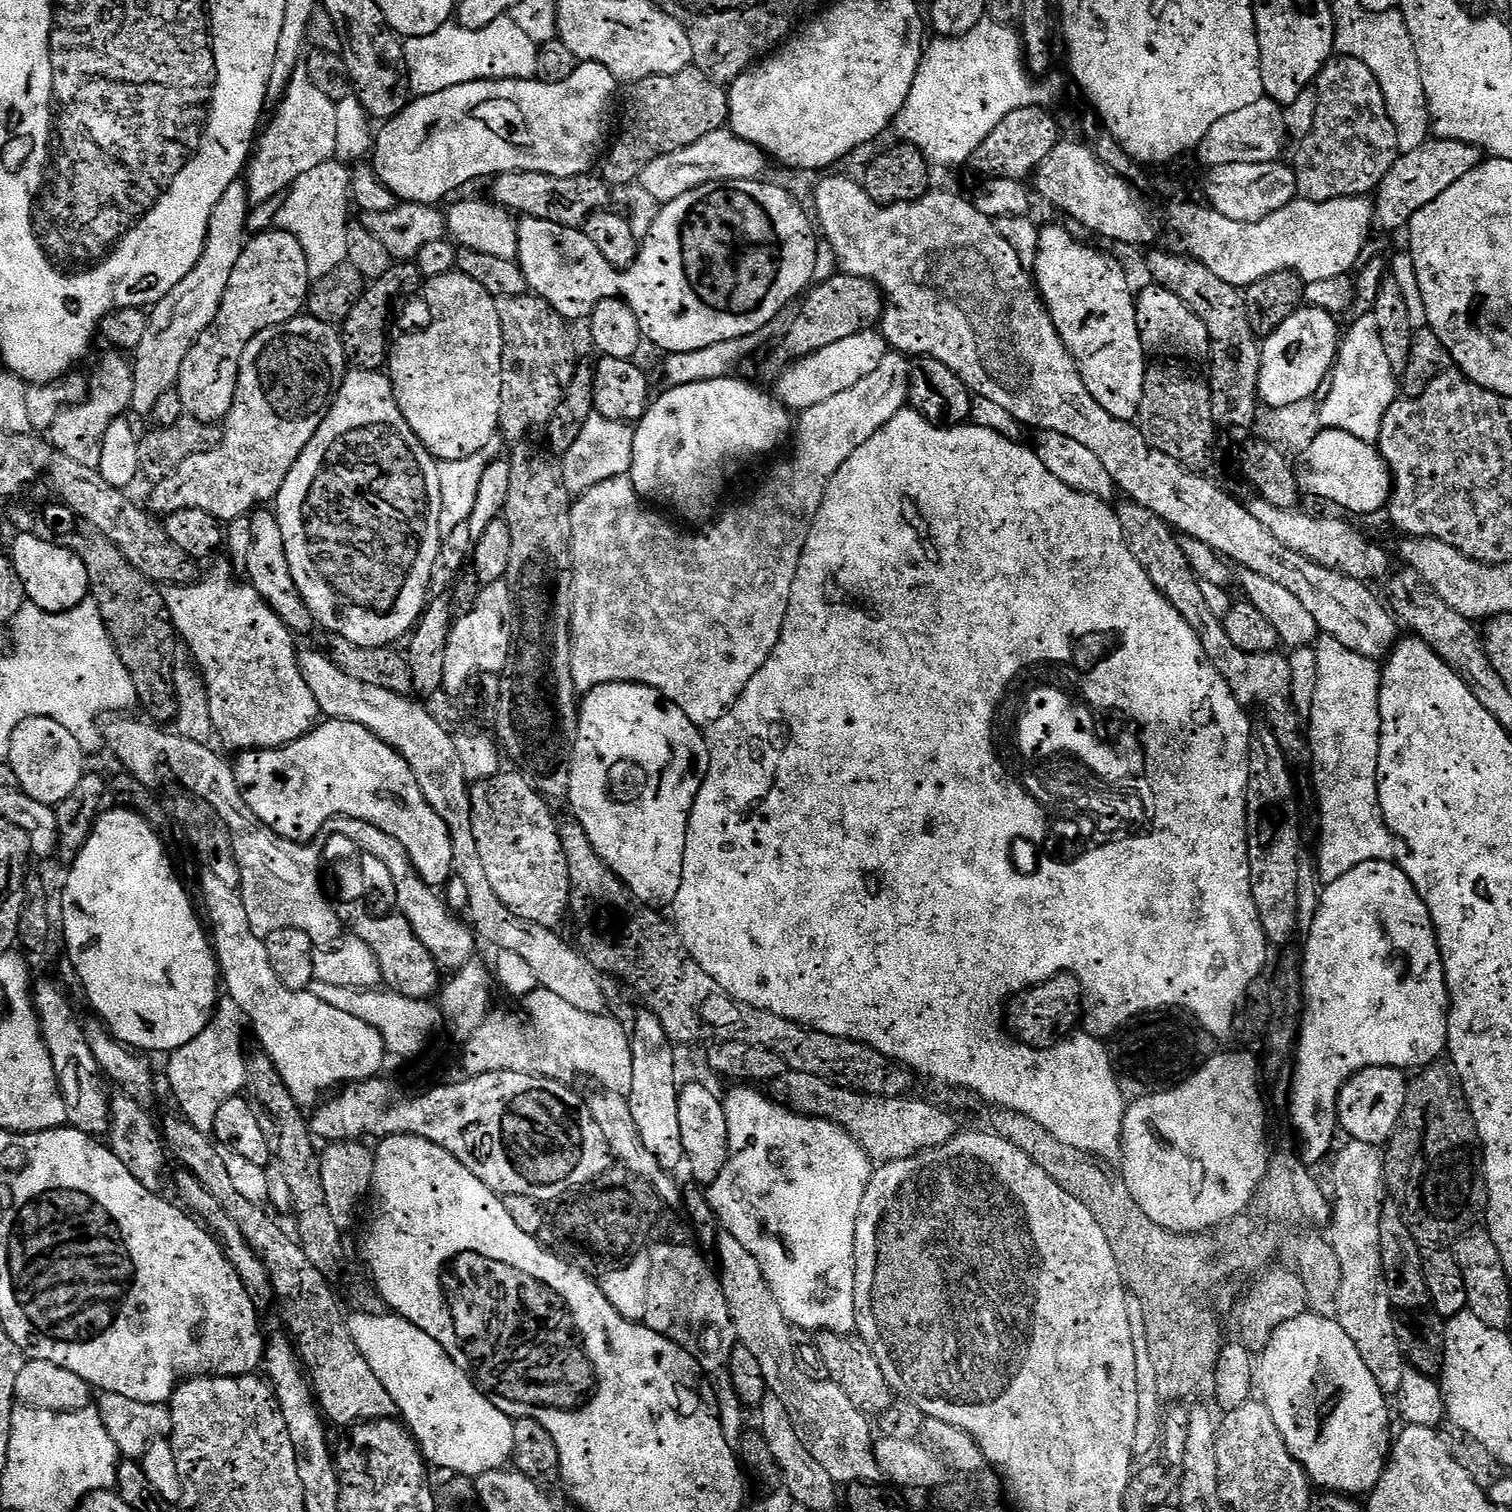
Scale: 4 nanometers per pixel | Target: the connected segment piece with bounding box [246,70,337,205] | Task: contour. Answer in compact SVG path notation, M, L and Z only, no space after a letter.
M293 71L292 80L275 108L272 121L263 125L246 165L246 189L253 205L264 204L276 195L287 193L292 183L306 174L306 170L314 170L314 166L322 166L336 155L336 105L326 98L326 94L315 89L307 72Z

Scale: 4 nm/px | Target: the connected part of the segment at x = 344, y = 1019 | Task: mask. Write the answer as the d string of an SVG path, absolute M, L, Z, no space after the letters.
M220 840L220 860L216 860L216 852L208 852L208 856L212 856L212 860L199 867L200 896L208 915L206 924L210 929L212 950L216 953L218 972L223 987L224 984L228 987L227 999L240 1007L247 1023L248 1020L252 1023L260 1039L259 1047L278 1070L297 1104L319 1105L322 1100L320 1088L373 1079L386 1057L384 1039L378 1030L346 1010L323 1004L310 990L289 992L281 988L280 979L270 966L266 946L250 928L231 842L224 844L224 840Z

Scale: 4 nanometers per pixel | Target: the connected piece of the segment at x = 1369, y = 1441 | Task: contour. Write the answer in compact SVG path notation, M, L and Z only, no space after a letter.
M1311 1314L1283 1324L1258 1356L1259 1399L1266 1406L1270 1418L1274 1418L1274 1426L1278 1426L1278 1434L1282 1434L1292 1456L1304 1467L1309 1481L1317 1489L1320 1487L1320 1490L1332 1494L1371 1493L1384 1473L1384 1465L1390 1455L1389 1445L1380 1444L1389 1439L1390 1404L1384 1401L1385 1393L1371 1372L1356 1372L1358 1359L1355 1344L1347 1339L1335 1319Z

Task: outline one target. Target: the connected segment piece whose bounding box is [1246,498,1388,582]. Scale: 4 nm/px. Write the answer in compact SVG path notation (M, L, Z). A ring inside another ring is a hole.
M1263 498L1247 501L1246 507L1262 526L1282 546L1294 550L1294 554L1302 554L1310 562L1334 572L1341 572L1354 580L1372 582L1375 576L1380 576L1388 568L1388 556L1376 544L1371 544L1360 532L1355 532L1348 524L1340 520L1319 520L1316 516L1307 516L1301 510L1278 508L1270 506Z

